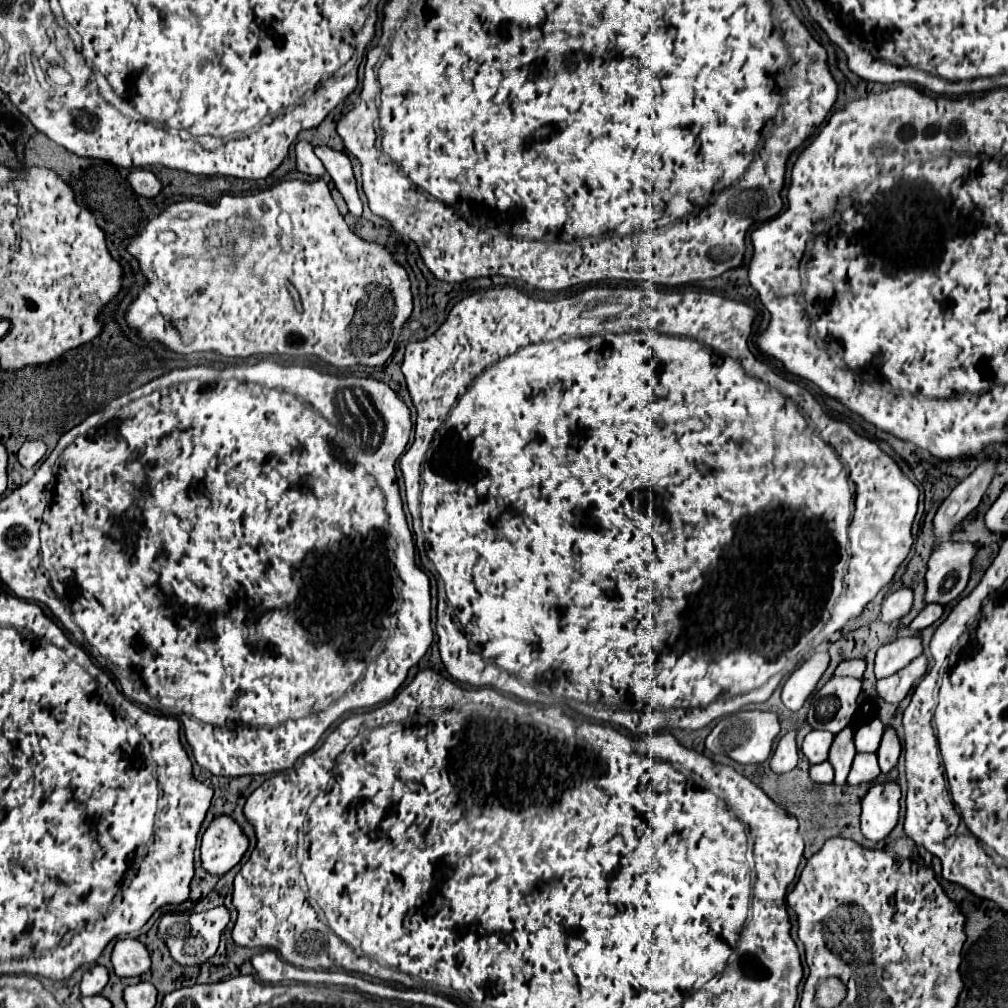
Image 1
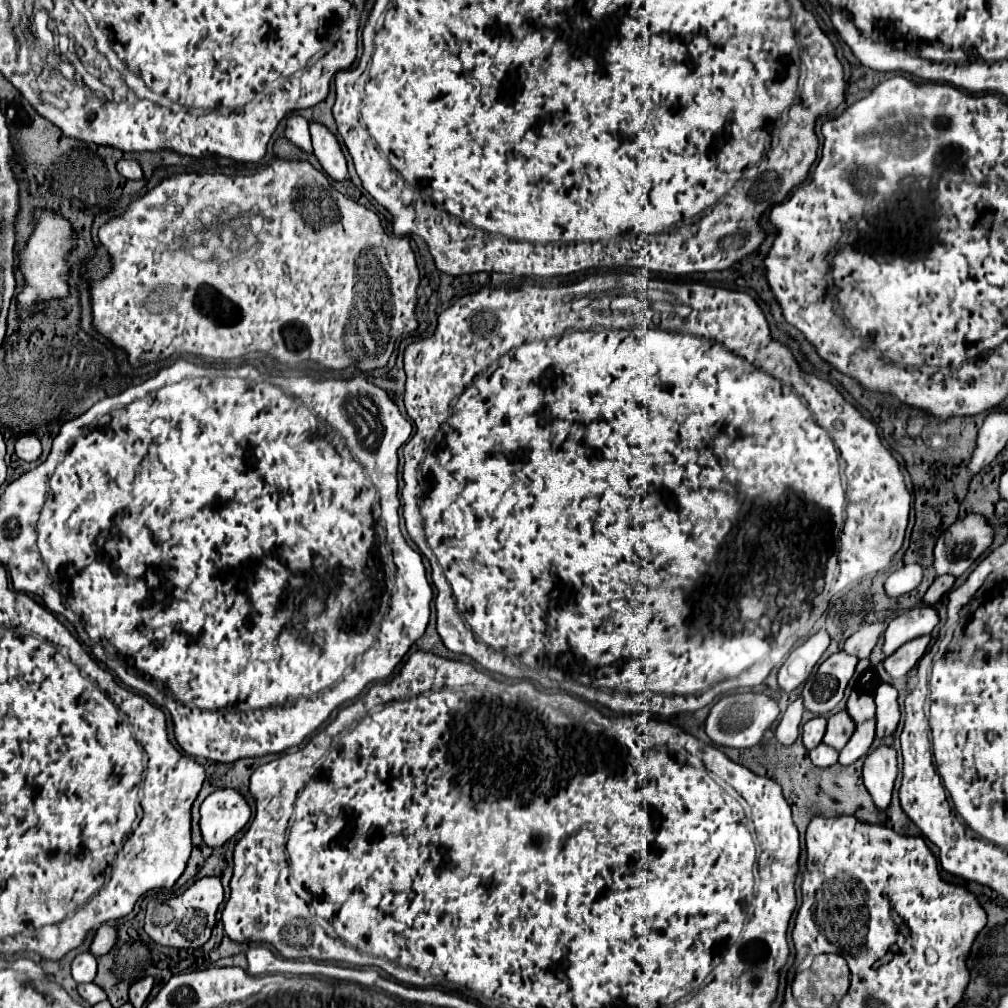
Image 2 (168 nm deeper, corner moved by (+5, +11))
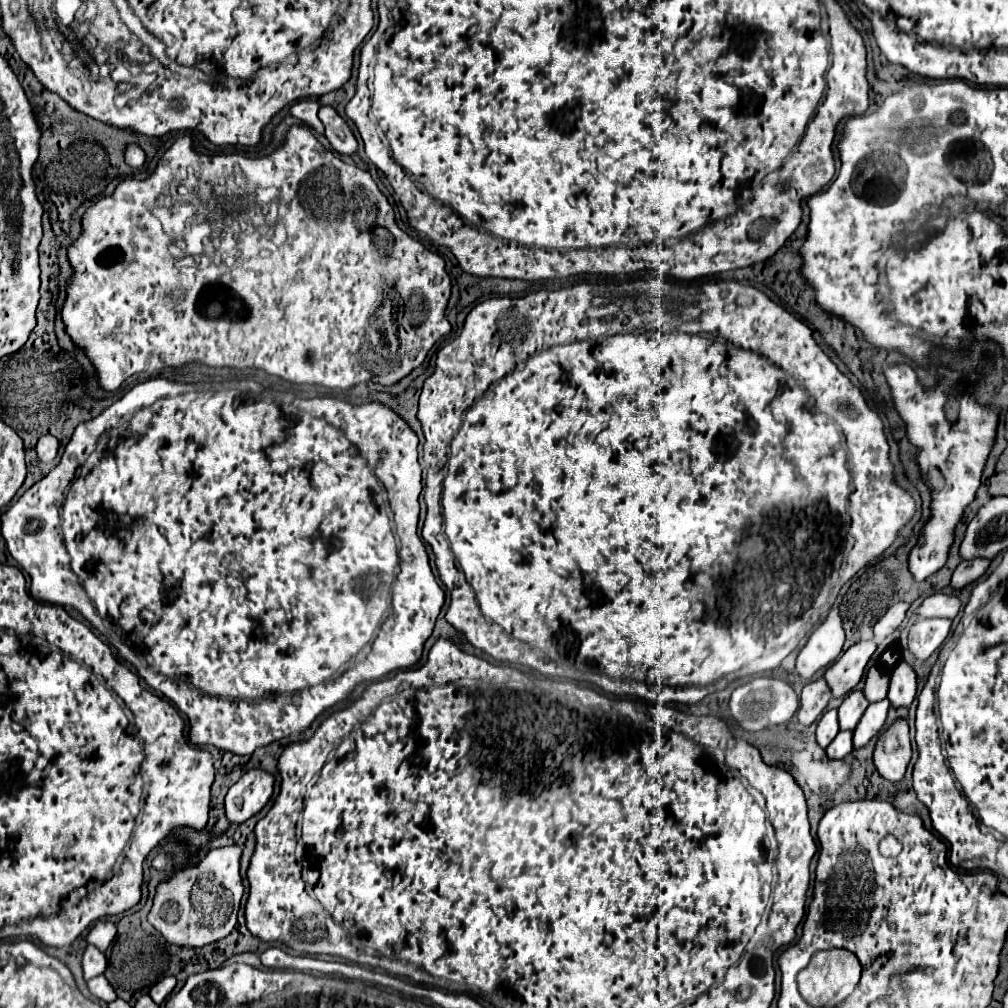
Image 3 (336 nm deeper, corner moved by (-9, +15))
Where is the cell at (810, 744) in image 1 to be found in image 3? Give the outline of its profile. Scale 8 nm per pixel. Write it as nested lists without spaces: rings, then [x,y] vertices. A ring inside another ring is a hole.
[[[827,710],[821,720],[817,722],[817,742],[821,748],[827,748],[831,740],[837,736],[839,726],[837,726],[837,710]]]

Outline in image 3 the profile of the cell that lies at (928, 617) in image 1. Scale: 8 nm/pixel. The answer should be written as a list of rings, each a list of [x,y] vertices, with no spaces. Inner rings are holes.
[[[977,558],[977,560],[963,560],[963,562],[955,568],[955,572],[953,572],[951,588],[961,590],[961,588],[965,588],[967,584],[975,582],[975,580],[987,570],[989,564],[991,564],[989,560],[981,560],[981,558]]]

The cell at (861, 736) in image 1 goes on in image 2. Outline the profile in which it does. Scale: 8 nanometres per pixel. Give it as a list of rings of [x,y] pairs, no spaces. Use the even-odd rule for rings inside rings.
[[[851,692],[849,700],[847,700],[847,712],[851,714],[851,718],[855,722],[867,720],[867,718],[875,718],[875,702],[871,694],[859,694],[859,692]]]

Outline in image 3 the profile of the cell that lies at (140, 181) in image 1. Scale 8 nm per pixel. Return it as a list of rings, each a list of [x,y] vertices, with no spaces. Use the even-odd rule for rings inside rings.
[[[131,144],[131,146],[127,148],[127,152],[125,152],[125,162],[127,162],[131,168],[141,168],[141,166],[145,164],[145,152],[143,152],[139,146]]]

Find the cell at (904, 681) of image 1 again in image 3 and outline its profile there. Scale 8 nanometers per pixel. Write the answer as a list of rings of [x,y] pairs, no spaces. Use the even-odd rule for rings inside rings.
[[[945,618],[915,622],[909,632],[909,652],[917,660],[927,660],[945,642],[949,630],[951,630],[951,620]]]

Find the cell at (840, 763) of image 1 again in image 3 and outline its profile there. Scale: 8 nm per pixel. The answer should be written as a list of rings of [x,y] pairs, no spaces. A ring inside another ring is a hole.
[[[853,690],[851,694],[847,694],[843,704],[839,706],[839,730],[853,730],[859,724],[867,706],[869,702],[865,700],[861,690]]]

